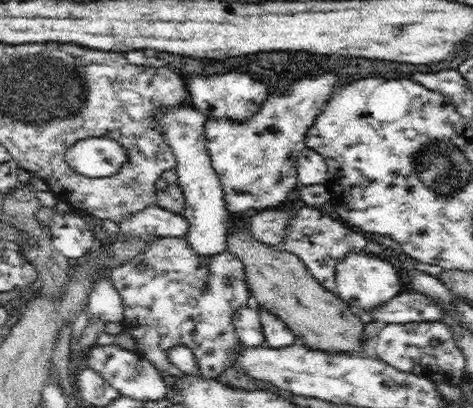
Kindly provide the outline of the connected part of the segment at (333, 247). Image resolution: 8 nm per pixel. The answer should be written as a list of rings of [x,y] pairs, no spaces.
[[[296,205],[291,210],[287,225],[284,250],[294,253],[305,264],[309,272],[328,291],[336,293],[336,265],[351,252],[362,252],[366,247],[366,232],[354,227],[342,219],[332,218],[318,208]]]

